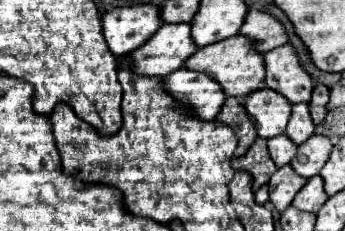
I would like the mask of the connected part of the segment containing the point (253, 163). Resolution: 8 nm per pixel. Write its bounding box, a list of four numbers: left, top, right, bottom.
[232,138,276,192]

